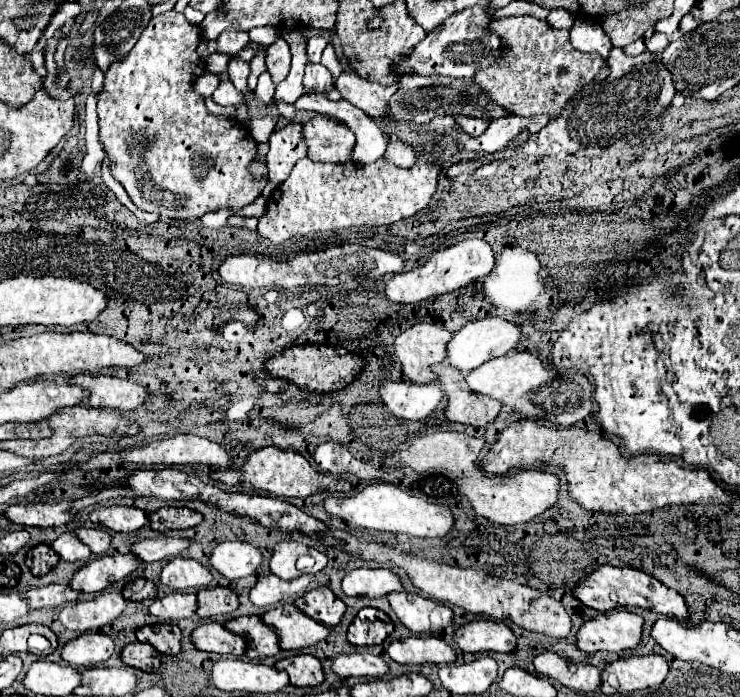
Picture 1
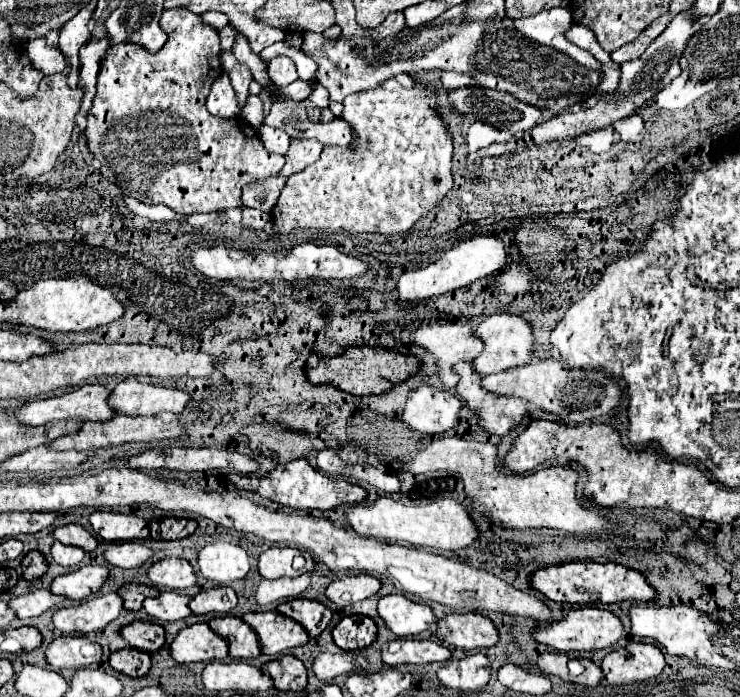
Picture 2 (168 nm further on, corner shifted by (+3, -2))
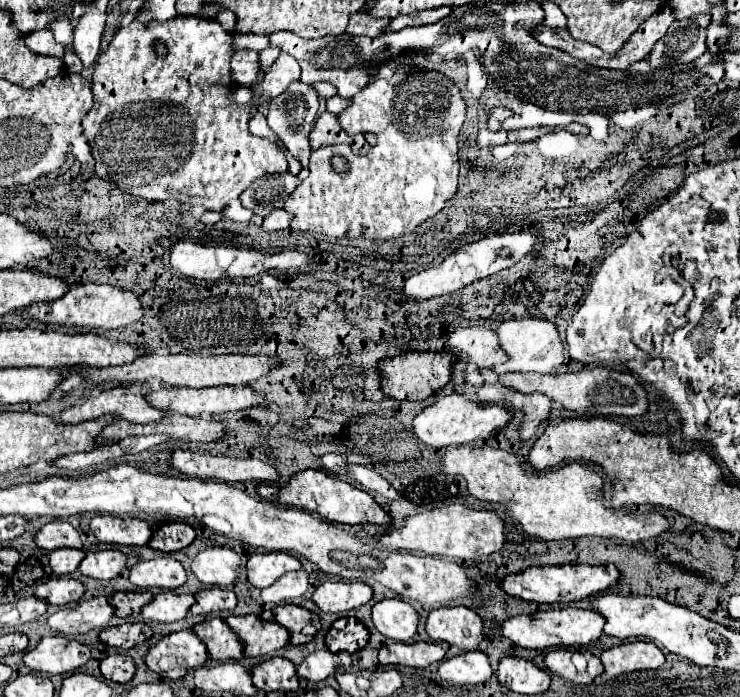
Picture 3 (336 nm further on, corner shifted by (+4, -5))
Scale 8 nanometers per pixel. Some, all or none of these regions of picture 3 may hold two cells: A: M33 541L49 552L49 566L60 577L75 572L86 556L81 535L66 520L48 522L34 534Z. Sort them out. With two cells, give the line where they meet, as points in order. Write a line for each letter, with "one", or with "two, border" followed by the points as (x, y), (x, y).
A: two, border (82, 549), (58, 547), (49, 552)

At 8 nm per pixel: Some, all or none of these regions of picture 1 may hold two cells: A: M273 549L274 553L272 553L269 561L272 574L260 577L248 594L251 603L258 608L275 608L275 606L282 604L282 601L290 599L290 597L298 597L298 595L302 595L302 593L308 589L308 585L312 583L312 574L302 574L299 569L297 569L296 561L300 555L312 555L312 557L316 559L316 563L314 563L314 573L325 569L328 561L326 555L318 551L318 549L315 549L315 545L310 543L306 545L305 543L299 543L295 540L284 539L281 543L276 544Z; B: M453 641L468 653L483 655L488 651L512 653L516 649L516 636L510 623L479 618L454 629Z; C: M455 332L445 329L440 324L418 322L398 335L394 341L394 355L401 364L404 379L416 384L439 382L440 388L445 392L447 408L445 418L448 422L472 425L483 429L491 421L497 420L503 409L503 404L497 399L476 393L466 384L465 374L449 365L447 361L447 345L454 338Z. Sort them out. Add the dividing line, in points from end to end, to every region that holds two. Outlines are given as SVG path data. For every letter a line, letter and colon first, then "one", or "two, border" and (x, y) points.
A: two, border (272, 574), (285, 579), (296, 578), (303, 574)
B: one
C: two, border (446, 360), (438, 362), (432, 367), (439, 381)

